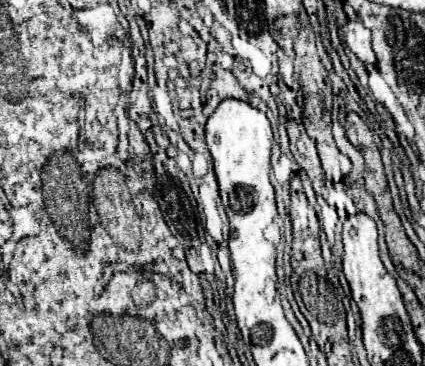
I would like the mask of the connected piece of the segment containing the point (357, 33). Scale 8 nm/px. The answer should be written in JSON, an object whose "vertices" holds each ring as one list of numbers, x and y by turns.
{"vertices":[[348,22,344,26,344,36,348,48,364,62,364,64,376,64,376,54,370,44,370,30,366,30,360,22]]}

